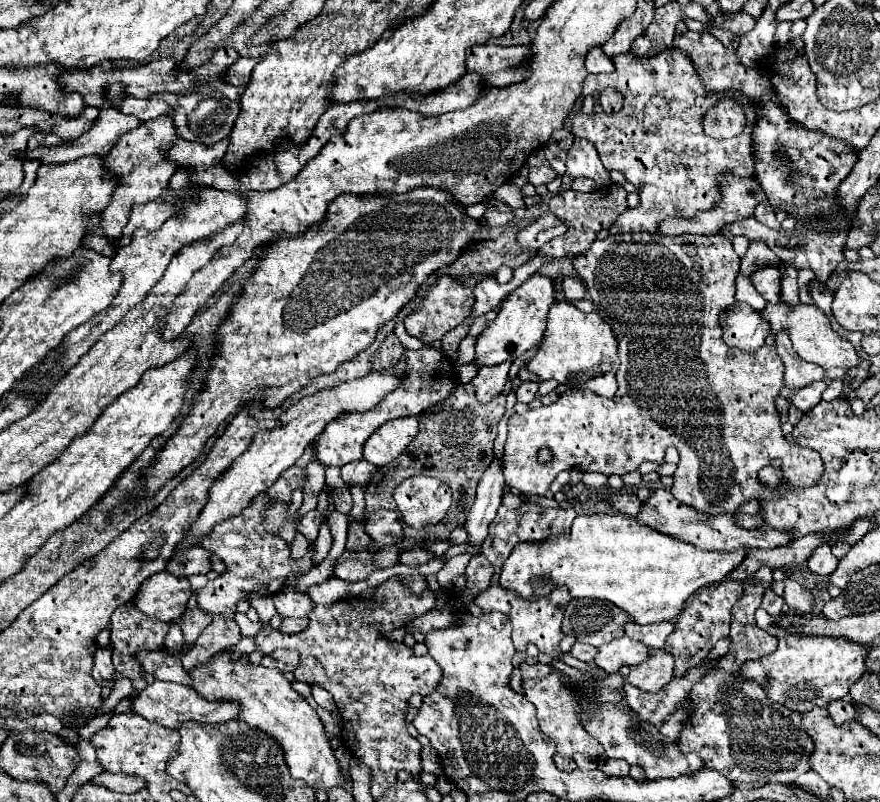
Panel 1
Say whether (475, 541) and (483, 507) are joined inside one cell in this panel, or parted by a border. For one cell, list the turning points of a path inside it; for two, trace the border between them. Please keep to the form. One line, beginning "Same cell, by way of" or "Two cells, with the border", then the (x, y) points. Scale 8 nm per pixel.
Same cell, by way of (474, 531)

